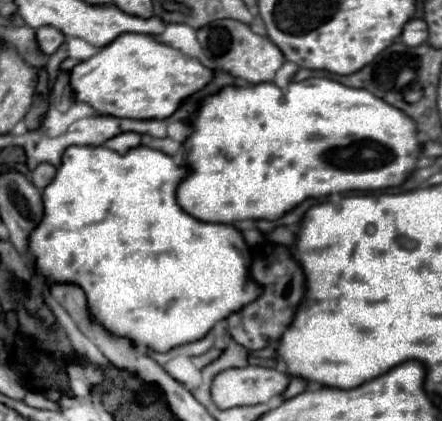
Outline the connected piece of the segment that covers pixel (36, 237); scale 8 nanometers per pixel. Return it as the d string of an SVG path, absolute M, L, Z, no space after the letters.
M99 145L99 147L69 147L63 155L63 163L57 169L55 179L45 187L45 193L43 193L45 217L29 237L29 253L35 257L37 277L43 279L45 287L49 287L53 283L77 283L77 285L81 285L87 293L91 315L97 317L97 321L109 333L113 333L117 337L129 337L135 345L147 345L155 351L159 351L159 353L165 353L165 351L169 351L177 345L183 345L183 343L203 339L215 323L227 319L231 313L239 311L243 305L255 301L255 297L259 297L259 293L263 291L263 289L259 289L259 285L255 285L255 281L251 281L251 277L247 277L247 273L249 273L247 253L245 253L247 243L243 239L243 233L235 225L203 223L203 221L191 217L189 213L185 213L179 207L175 193L177 193L179 183L185 179L185 175L187 175L185 165L177 165L173 161L173 157L165 155L163 151L143 147L143 145L129 149L125 155L121 155L121 153L117 153L109 147L103 147L103 145Z

